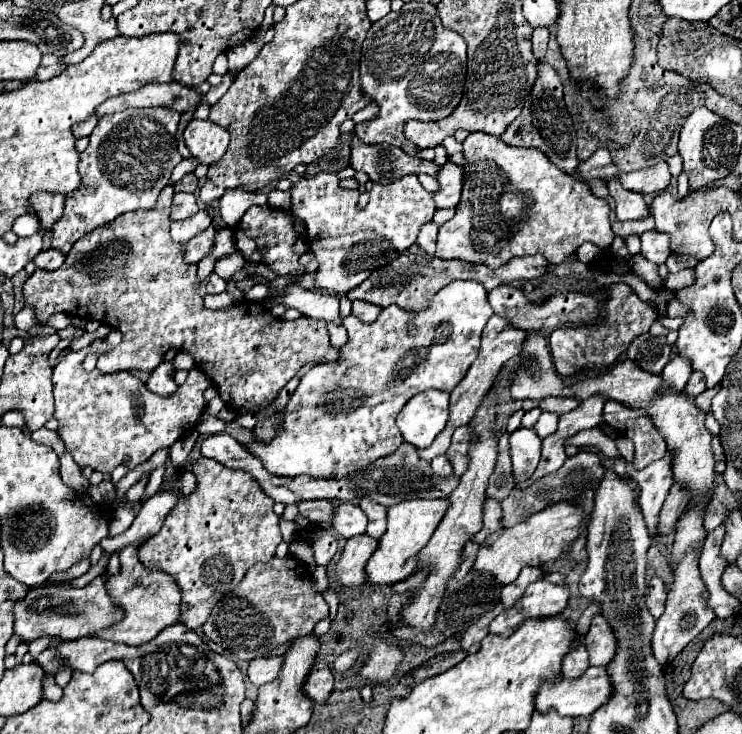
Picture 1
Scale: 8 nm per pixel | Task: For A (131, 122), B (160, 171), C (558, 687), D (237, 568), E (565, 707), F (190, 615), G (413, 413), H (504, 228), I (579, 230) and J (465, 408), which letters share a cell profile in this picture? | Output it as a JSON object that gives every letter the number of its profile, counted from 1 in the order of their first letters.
{"A":1,"B":1,"C":2,"D":3,"E":2,"F":3,"G":4,"H":5,"I":5,"J":6}

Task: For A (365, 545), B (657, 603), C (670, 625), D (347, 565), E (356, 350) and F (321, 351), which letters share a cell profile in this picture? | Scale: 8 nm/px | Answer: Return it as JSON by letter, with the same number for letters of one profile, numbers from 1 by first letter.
{"A":1,"B":2,"C":3,"D":1,"E":4,"F":5}

